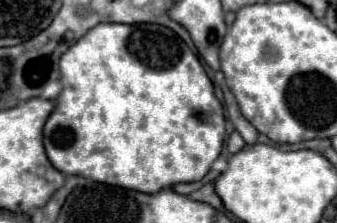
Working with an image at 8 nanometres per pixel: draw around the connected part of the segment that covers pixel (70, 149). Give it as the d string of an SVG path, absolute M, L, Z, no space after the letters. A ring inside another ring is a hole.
M98 23L92 27L86 35L82 35L70 49L60 57L60 83L62 91L54 101L54 111L44 123L44 149L50 159L50 163L66 173L66 175L82 175L96 183L114 185L122 189L134 189L142 193L156 193L160 189L172 187L176 183L190 183L200 181L212 161L220 155L222 143L224 143L224 111L220 101L214 95L212 81L208 79L204 67L200 65L198 57L190 51L190 47L168 27L154 25L154 23L138 23L138 25L126 25L126 23Z

